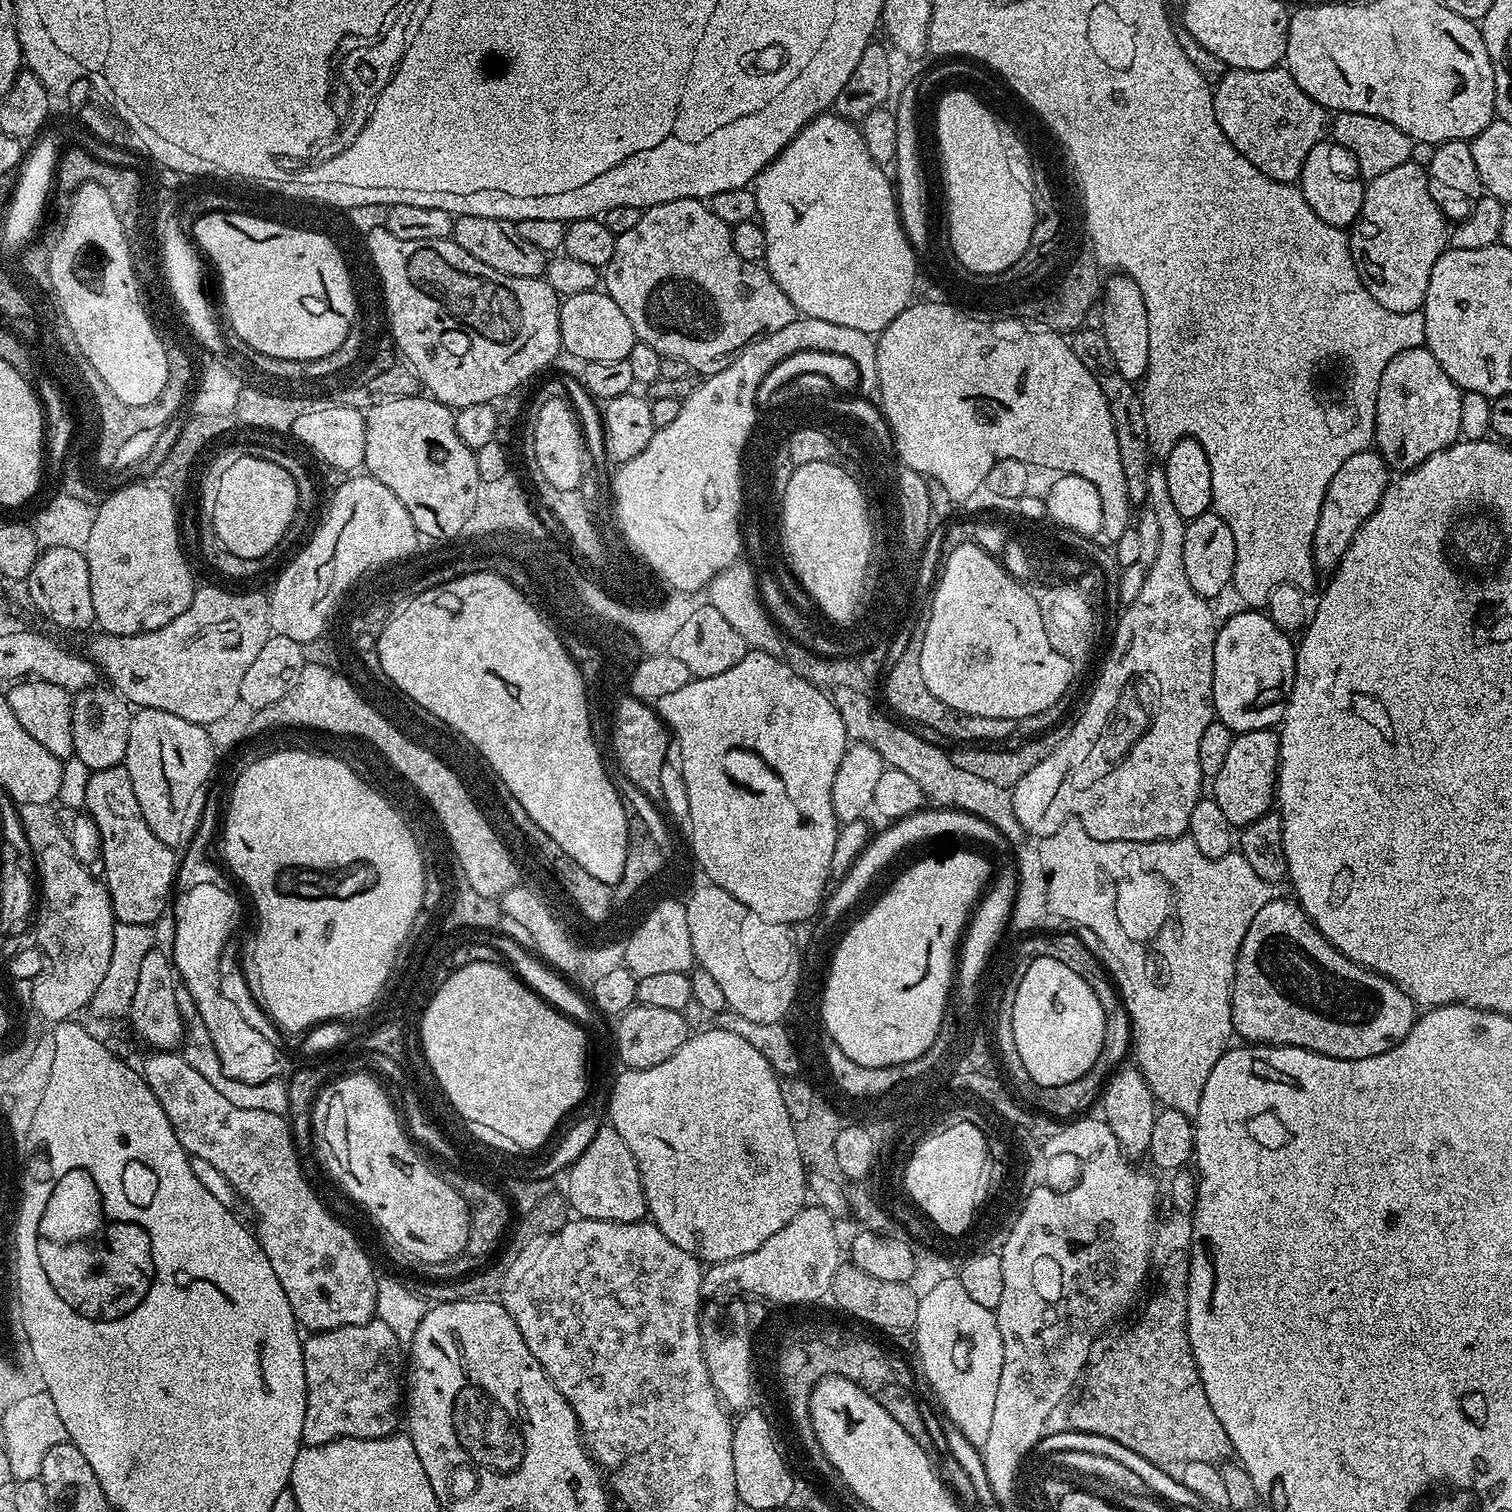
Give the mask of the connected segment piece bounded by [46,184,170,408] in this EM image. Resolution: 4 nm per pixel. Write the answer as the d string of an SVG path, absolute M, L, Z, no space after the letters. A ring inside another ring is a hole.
M83 184L78 191L71 193L70 200L72 205L68 208L68 217L64 220L64 229L60 232L60 237L56 240L56 245L51 245L49 254L49 266L46 269L50 274L54 290L57 292L58 302L61 303L64 317L69 322L71 336L77 339L78 346L81 347L81 354L89 359L90 366L101 375L101 385L109 393L112 393L123 402L130 406L145 408L147 404L152 404L164 393L164 388L168 384L168 373L170 371L167 360L167 350L162 336L152 336L152 328L148 328L148 320L144 320L144 312L140 312L140 300L136 300L136 284L132 282L132 268L128 268L127 239L122 228L122 222L119 221L119 212L114 210L114 202L110 202L110 194L102 190L102 186L97 184Z

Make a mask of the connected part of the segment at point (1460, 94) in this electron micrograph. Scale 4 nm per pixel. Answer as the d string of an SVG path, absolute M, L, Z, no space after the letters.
M1392 6L1392 10L1366 10L1366 14L1350 14L1350 16L1336 16L1336 30L1342 28L1342 32L1288 32L1288 45L1284 60L1290 75L1314 102L1327 108L1329 113L1357 112L1358 114L1370 114L1390 122L1390 126L1398 126L1402 134L1406 134L1412 141L1428 142L1430 145L1445 144L1451 140L1466 140L1471 142L1476 135L1486 126L1492 123L1496 116L1496 87L1494 86L1494 66L1491 62L1466 62L1466 56L1470 60L1470 54L1452 54L1452 50L1444 50L1442 54L1436 52L1436 38L1424 34L1418 28L1408 28L1406 22L1402 22L1402 8Z

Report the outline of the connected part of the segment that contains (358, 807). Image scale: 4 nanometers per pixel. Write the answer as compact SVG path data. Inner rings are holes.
M271 751L268 754L272 760L266 760L261 755L254 759L252 765L241 774L236 780L236 785L232 788L232 801L228 804L228 817L222 820L222 828L224 824L224 860L232 867L231 875L244 883L246 891L252 895L252 904L256 907L256 916L260 919L260 929L256 932L256 941L254 941L254 970L258 974L258 982L255 984L255 991L262 994L262 1000L266 1002L266 1011L278 1022L280 1028L285 1028L289 1034L304 1034L309 1029L322 1024L320 1016L332 1016L335 1021L339 1021L345 1012L349 1012L352 1016L352 1008L357 1012L363 1013L365 1010L372 1008L374 1000L372 996L376 996L376 988L380 988L380 983L384 981L384 972L388 972L388 964L392 964L392 952L396 952L396 944L400 944L400 936L404 936L404 932L408 932L408 924L412 924L412 916L416 916L416 904L420 904L420 856L416 856L416 844L412 844L412 836L408 836L408 832L404 832L404 824L400 824L400 820L396 820L396 812L392 812L392 808L388 808L388 804L384 804L384 800L380 800L380 796L376 796L373 792L368 792L368 788L364 788L364 784L360 784L361 779L356 780L356 776L352 776L352 772L348 772L348 768L344 768L344 764L335 764L332 760L316 760L316 756L276 756Z

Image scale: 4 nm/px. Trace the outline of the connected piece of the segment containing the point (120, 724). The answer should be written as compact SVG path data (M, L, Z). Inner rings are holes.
M108 686L100 687L87 688L72 697L72 750L91 773L121 767L126 754L126 742L130 742L133 709L119 692Z

